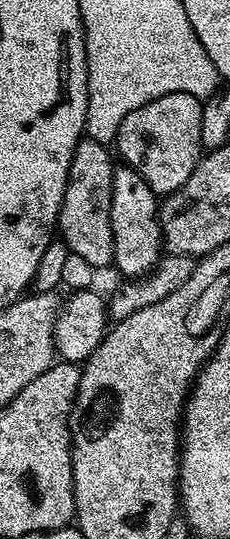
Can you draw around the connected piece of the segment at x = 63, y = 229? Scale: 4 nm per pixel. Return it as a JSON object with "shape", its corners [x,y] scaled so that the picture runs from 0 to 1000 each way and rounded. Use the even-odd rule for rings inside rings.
{"shape":[[[361,258],[322,275],[296,310],[296,328],[270,390],[252,401],[248,430],[309,469],[348,473],[413,503],[496,490],[496,438],[487,436],[487,325],[500,304],[478,295],[483,278],[426,262]]]}

